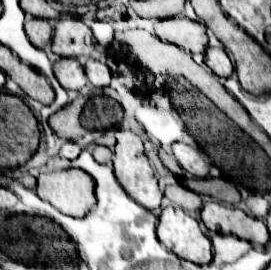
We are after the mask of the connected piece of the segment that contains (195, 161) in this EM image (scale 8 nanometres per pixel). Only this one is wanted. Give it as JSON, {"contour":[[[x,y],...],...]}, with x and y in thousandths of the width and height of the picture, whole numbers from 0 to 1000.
{"contour":[[[646,526],[635,533],[635,563],[646,574],[661,611],[701,656],[756,659],[768,641],[771,596],[760,596],[760,570],[694,533]]]}

